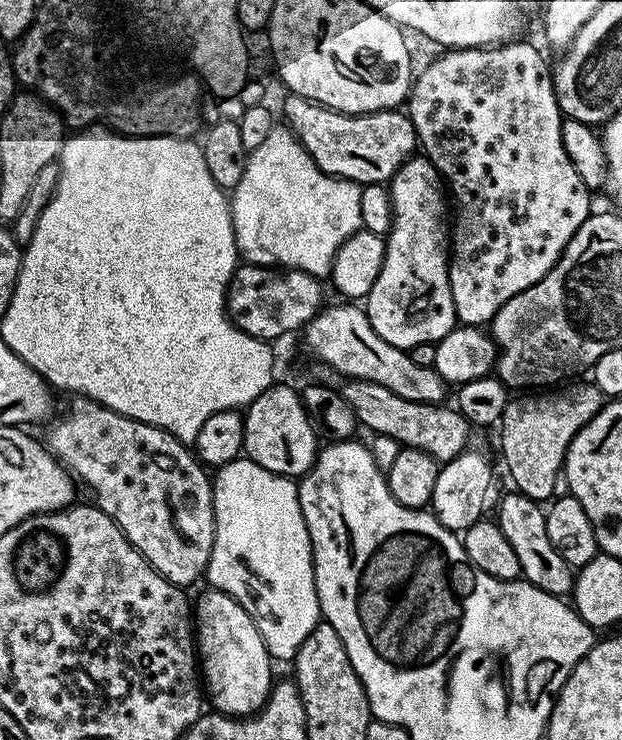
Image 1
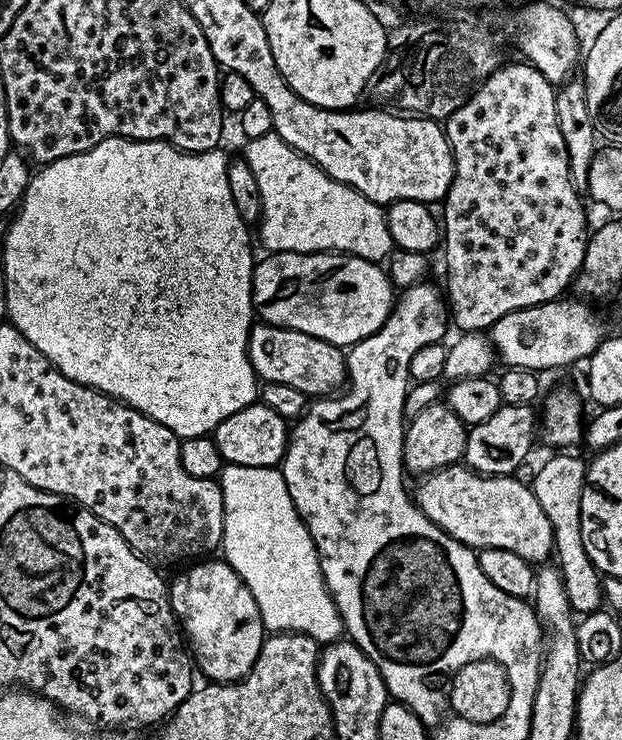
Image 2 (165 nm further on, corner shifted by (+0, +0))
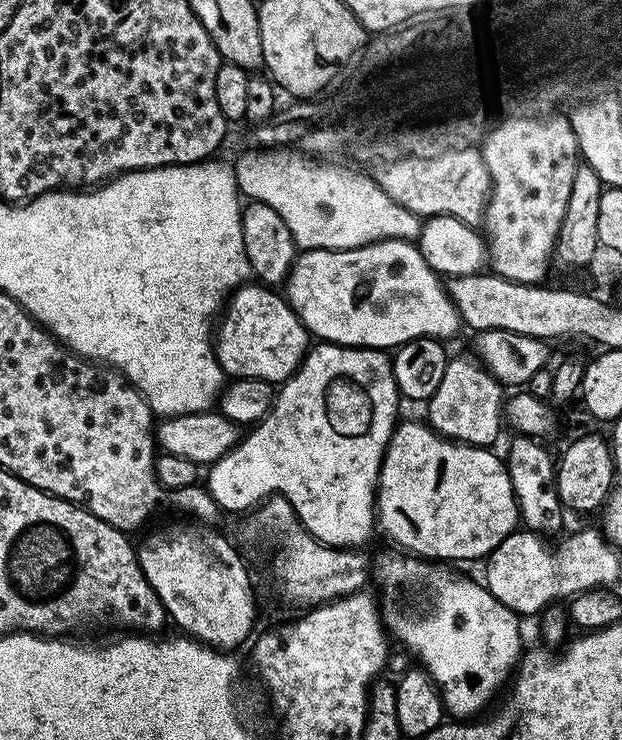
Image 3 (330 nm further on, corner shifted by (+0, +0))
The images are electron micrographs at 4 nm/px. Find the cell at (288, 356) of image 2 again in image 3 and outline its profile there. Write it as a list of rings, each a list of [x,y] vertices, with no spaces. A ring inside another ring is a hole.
[[[260,282],[240,285],[232,293],[214,332],[216,361],[232,378],[258,378],[279,386],[289,380],[310,347],[310,333],[279,291]]]

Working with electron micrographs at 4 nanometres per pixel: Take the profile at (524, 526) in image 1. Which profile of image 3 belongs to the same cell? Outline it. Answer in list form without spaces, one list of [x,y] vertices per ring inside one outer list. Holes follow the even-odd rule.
[[[408,420],[405,424],[404,421],[397,423],[395,430],[392,431],[390,442],[384,450],[380,480],[376,483],[376,522],[379,531],[381,533],[384,531],[397,544],[393,544],[397,549],[433,562],[456,562],[452,560],[476,560],[479,556],[480,559],[487,557],[488,553],[493,552],[511,532],[517,531],[518,525],[521,523],[520,508],[514,498],[514,490],[505,461],[501,457],[499,460],[492,451],[493,449],[488,446],[462,444],[459,440],[450,440],[447,436],[441,436],[439,432],[435,432],[424,422],[419,424],[416,420]]]

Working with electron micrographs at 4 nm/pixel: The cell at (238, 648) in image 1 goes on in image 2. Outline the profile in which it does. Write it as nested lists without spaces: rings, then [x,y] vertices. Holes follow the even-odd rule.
[[[204,558],[193,563],[185,574],[184,580],[176,576],[168,584],[168,600],[172,603],[172,612],[177,621],[182,622],[182,632],[186,637],[187,647],[194,657],[197,669],[205,672],[209,681],[217,684],[231,684],[234,680],[242,680],[256,664],[258,650],[262,650],[266,629],[262,622],[262,614],[258,614],[258,602],[254,602],[254,594],[246,586],[244,579],[228,565],[223,558]]]

